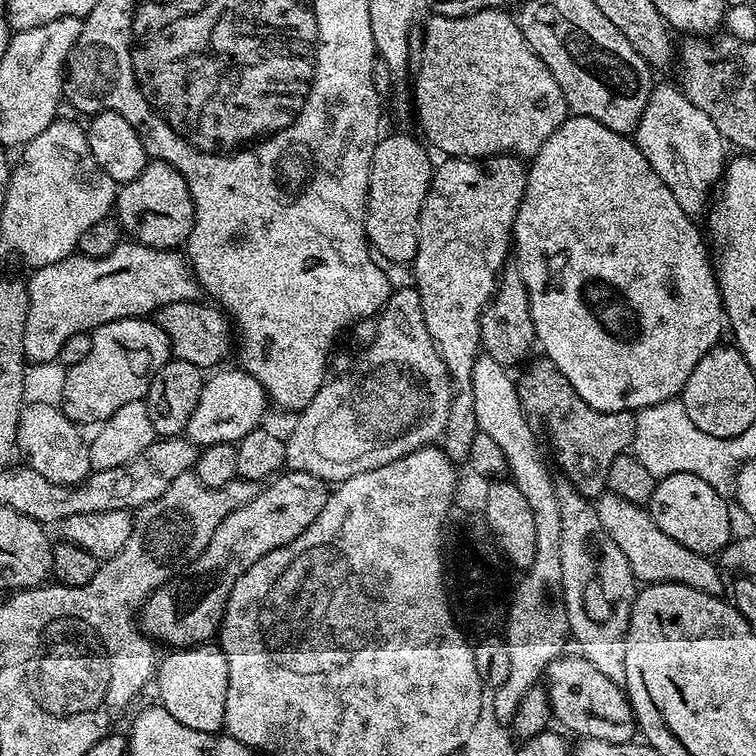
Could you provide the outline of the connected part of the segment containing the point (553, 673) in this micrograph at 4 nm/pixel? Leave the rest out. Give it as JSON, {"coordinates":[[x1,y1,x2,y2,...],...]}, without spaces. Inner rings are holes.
{"coordinates":[[568,655,557,656,546,673,549,706,555,723,560,723,559,727,565,733,573,732,576,738,601,740,611,744,633,743,638,736,638,725,627,692,621,685,610,682,610,678,606,678,598,666,583,656]]}

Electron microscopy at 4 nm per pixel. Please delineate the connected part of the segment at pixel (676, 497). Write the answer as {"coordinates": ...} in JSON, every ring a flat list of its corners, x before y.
{"coordinates":[[683,472,659,477,652,501,646,507,662,534,670,534,670,538,686,546,686,550,694,550,699,556,712,558,723,552,734,536,732,516,724,500,727,499,718,490,714,490,710,482]]}

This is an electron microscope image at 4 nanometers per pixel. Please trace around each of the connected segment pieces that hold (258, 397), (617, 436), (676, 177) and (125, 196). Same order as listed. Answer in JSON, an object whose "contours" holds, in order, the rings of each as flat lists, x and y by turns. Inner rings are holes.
{"contours":[[[239,366,220,371,213,371,205,379,202,394,198,394,198,406,194,406,194,414,190,414,186,429,187,439,200,448,209,448,215,444,239,444,246,434,265,423,264,411,270,408,268,393,258,378]],[[533,359,516,380,524,417,533,432,548,439,552,456,556,459,557,466,564,471,563,479,573,484,578,494,599,498,605,495,608,487,610,462,625,455,632,447,632,439,636,436,636,417,630,412,594,410,586,402,582,402,578,390,574,390,574,386,566,382,566,374,562,374,562,370,558,370,552,360,539,359]],[[657,83,638,122,634,139,654,174,658,174,658,178,670,186,670,194,678,198,678,206,682,206,688,216,699,217,699,212,701,215,709,207,710,197,721,183,726,167,726,141,718,134,718,126,710,122,706,110,698,110,677,85,675,88,672,84]],[[152,160,129,184,123,185,116,193,114,215,120,221,120,227,129,237,134,238,135,243,145,244,151,248,163,248,165,250,176,250,187,245,188,235,192,233,196,207,192,201,192,195,188,189,186,178,174,166,170,166,161,160]]]}

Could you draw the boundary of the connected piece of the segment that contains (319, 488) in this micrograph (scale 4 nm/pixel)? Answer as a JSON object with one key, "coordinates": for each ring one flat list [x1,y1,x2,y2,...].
{"coordinates":[[288,470,283,474,277,475,271,483,264,487,261,487,259,491,257,491,256,497,253,500,246,502,238,510,234,510,225,518,225,520,223,520,223,522,218,525,218,527,214,530,214,534,210,538,208,549,205,550,201,556,196,557,195,560,191,561,190,568,192,568,192,573,190,573,189,576,184,576,181,580,179,580,179,578,169,580,167,584,163,584,161,588,150,593,147,600,144,601,138,612,138,624,144,635,155,641,157,645,163,646,163,644,169,644,167,646,169,649,179,650,181,648,194,648,198,644,209,643,209,641,211,641,220,631,220,623,224,620,224,611,228,605,230,590,234,590,234,586,238,582,238,578,242,578,242,574,246,570,250,570,250,566,254,566,254,562,258,562,258,558,262,558,266,554,270,554,274,550,278,550,282,546,286,546,290,542,294,542,294,538,301,536,302,533,312,525,314,518,318,518,318,514,322,514,322,510,326,506,326,502,328,501,328,497,330,495,329,485,325,483,325,481,319,480,319,478,312,472,294,472]]}

